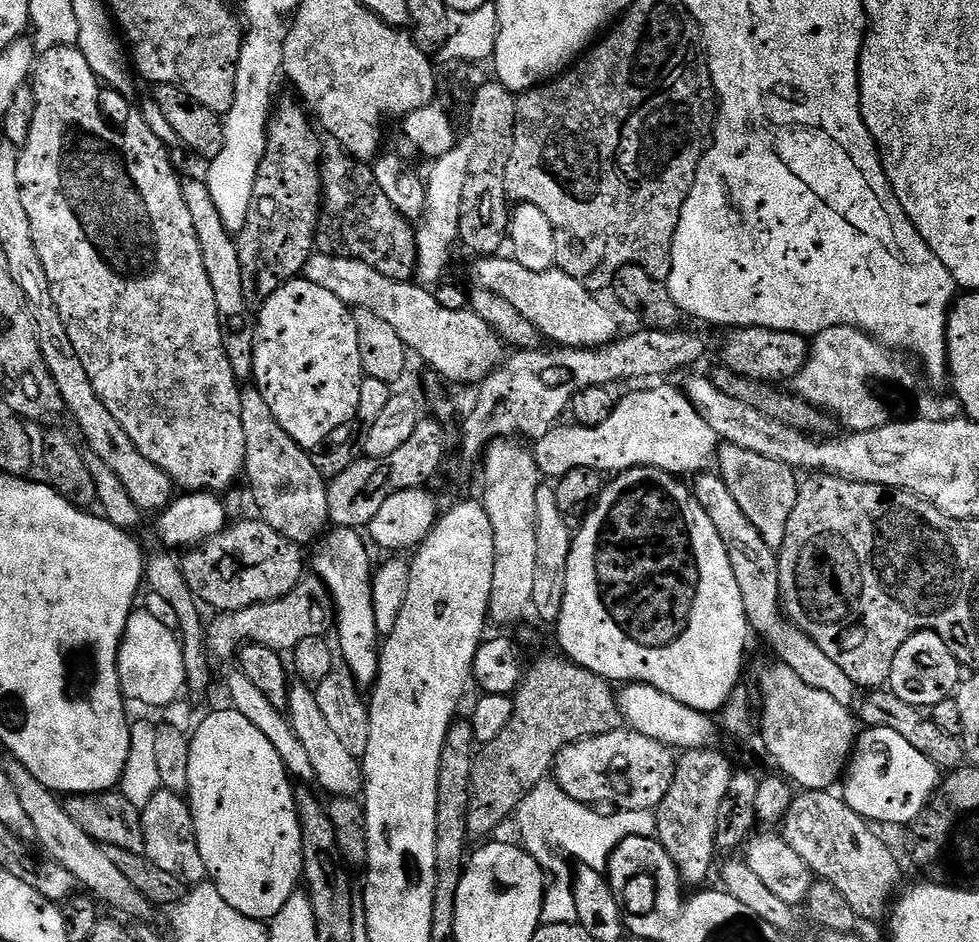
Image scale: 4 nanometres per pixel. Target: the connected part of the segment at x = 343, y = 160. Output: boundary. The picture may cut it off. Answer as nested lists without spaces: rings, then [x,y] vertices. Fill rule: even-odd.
[[[332,146],[322,160],[322,203],[320,224],[316,228],[316,247],[325,256],[350,258],[374,266],[378,274],[386,274],[391,280],[411,281],[416,274],[416,228],[386,198],[375,180],[373,169],[363,160],[347,155],[343,148]]]

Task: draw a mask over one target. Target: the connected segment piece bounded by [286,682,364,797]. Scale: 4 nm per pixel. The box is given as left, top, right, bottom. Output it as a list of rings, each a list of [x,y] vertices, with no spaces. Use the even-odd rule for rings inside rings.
[[[296,682],[289,687],[286,714],[294,734],[298,734],[298,742],[306,746],[306,754],[314,766],[315,783],[332,792],[330,794],[333,797],[359,793],[364,782],[361,761],[354,754],[350,754],[350,750],[346,750],[345,744],[335,736],[334,730],[330,730],[326,718],[322,718],[322,709],[318,706],[315,691],[309,685]]]

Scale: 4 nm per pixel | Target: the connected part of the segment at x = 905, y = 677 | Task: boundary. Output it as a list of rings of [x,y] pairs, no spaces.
[[[916,632],[894,654],[890,691],[921,710],[930,710],[938,702],[949,699],[959,689],[959,668],[961,663],[954,658],[950,646],[933,632]]]

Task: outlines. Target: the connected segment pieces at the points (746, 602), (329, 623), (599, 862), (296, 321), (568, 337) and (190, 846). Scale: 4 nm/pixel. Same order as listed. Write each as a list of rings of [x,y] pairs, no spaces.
[[[700,474],[695,477],[694,491],[696,501],[710,514],[710,522],[714,522],[714,530],[722,538],[726,550],[730,554],[730,566],[734,566],[734,578],[738,578],[738,590],[742,590],[742,606],[746,610],[748,627],[756,632],[772,647],[772,652],[779,663],[790,666],[806,686],[814,686],[814,690],[822,690],[822,694],[830,694],[834,702],[855,705],[858,685],[843,672],[842,666],[834,666],[833,660],[826,658],[825,652],[819,649],[801,630],[797,628],[782,611],[780,598],[780,561],[777,553],[758,534],[758,530],[742,514],[738,502],[734,502],[734,494],[726,490],[726,482],[716,474]]]
[[[306,576],[289,595],[244,610],[219,613],[214,618],[206,628],[207,644],[209,655],[219,662],[233,659],[246,643],[264,645],[284,654],[296,648],[303,638],[325,637],[335,623],[335,604],[319,577]]]
[[[549,778],[534,786],[530,794],[521,802],[514,813],[514,821],[520,827],[523,843],[530,846],[533,856],[543,857],[543,852],[557,848],[568,856],[573,856],[585,868],[596,872],[604,872],[612,851],[626,838],[631,836],[651,836],[656,834],[656,817],[652,812],[638,810],[637,812],[613,811],[613,816],[603,816],[603,811],[578,802],[562,790],[555,779]]]
[[[303,278],[281,283],[267,301],[259,305],[260,317],[255,317],[256,341],[252,374],[255,387],[270,406],[274,418],[294,442],[305,450],[323,449],[328,439],[343,424],[357,419],[360,382],[364,379],[362,358],[358,354],[358,326],[354,326],[353,309],[344,304],[330,290],[314,286]]]
[[[504,254],[486,256],[475,261],[477,264],[472,268],[472,276],[479,287],[501,296],[510,306],[514,306],[518,313],[522,314],[537,328],[541,337],[545,341],[553,340],[553,345],[561,348],[601,348],[603,344],[610,344],[617,339],[616,316],[607,308],[600,304],[601,297],[592,293],[582,282],[570,278],[570,274],[561,272],[559,268],[553,267],[549,272],[539,272],[538,270],[526,270],[518,261],[509,258]]]
[[[161,790],[146,802],[140,813],[142,818],[142,838],[144,855],[161,870],[182,878],[185,885],[195,886],[205,883],[208,871],[206,862],[202,862],[202,850],[198,850],[198,838],[194,830],[192,809],[185,797],[178,792]]]

